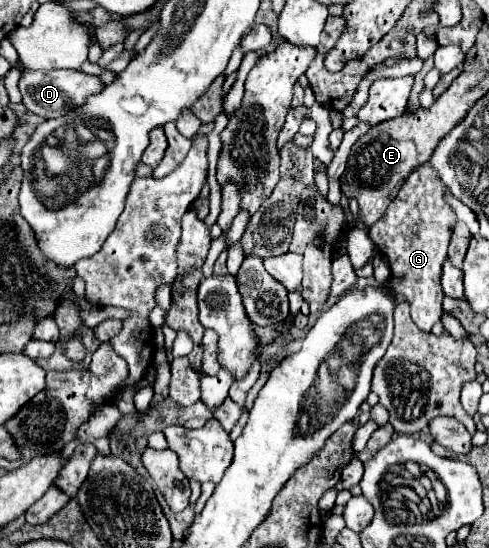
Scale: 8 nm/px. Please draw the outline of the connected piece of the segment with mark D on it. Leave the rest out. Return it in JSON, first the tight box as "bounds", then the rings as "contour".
{"bounds":[19,70,103,118],"contour":[[[53,70],[53,72],[21,72],[19,92],[23,96],[23,104],[29,112],[41,118],[59,118],[67,112],[79,108],[87,96],[93,96],[103,90],[103,82],[99,76],[89,76],[77,70]]]}

